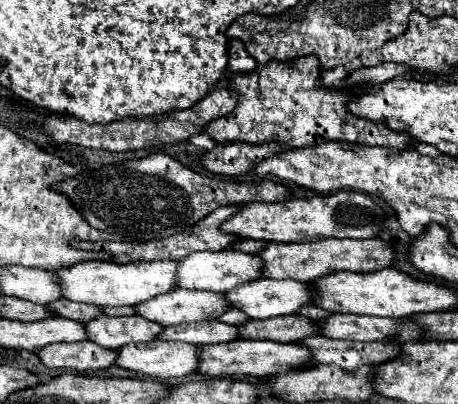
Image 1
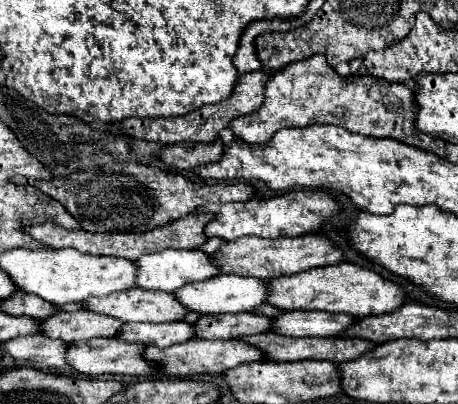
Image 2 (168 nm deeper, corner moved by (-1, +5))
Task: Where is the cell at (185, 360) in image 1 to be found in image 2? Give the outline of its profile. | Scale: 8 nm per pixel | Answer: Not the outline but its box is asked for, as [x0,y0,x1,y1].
[66,338,156,376]

